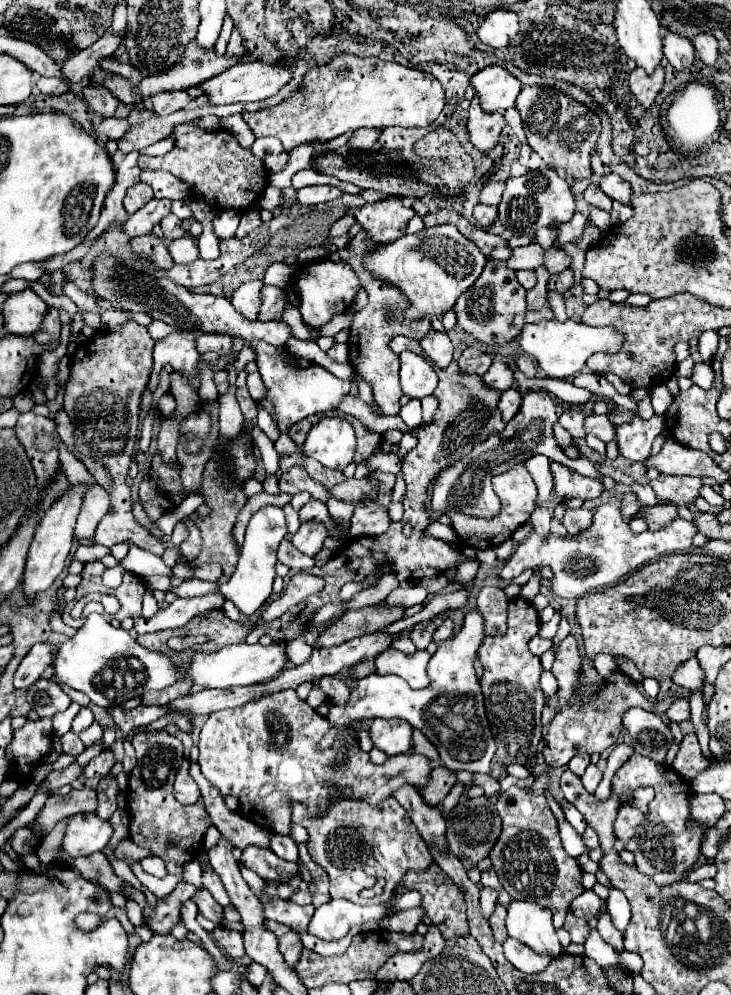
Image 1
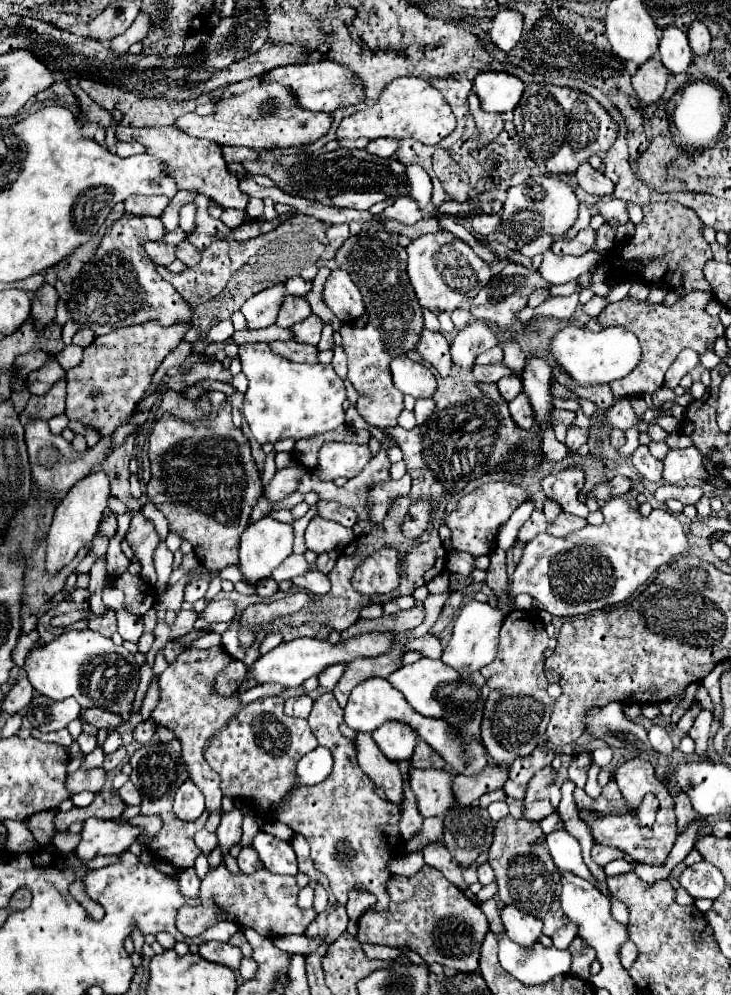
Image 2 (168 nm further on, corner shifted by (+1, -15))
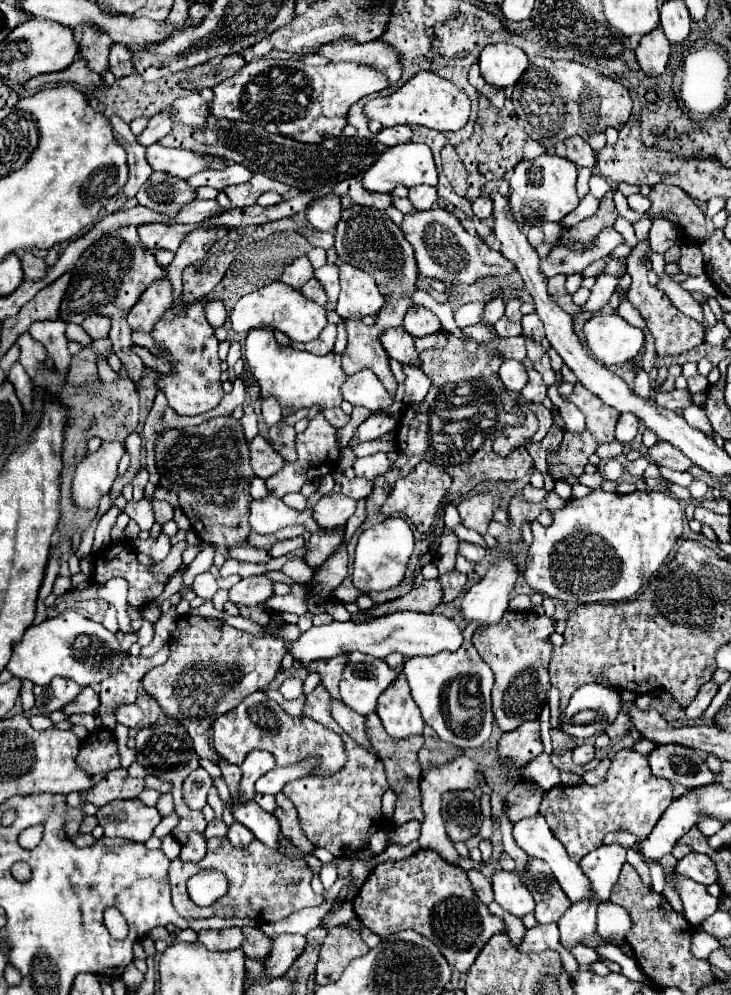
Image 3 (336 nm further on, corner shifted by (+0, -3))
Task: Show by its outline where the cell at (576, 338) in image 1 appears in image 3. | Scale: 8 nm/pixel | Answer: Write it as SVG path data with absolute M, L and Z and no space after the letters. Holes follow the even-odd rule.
M600 313L586 321L584 339L594 357L610 367L632 361L640 353L644 345L644 331L632 327L620 315Z

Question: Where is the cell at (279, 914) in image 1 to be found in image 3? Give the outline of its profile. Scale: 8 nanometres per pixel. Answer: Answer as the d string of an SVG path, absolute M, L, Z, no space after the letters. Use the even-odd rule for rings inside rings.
M226 837L222 839L208 839L208 853L200 863L186 863L180 859L174 859L168 869L168 879L170 879L170 889L172 889L172 905L182 917L239 917L257 919L262 921L280 921L288 917L294 911L300 911L304 907L316 907L324 901L322 895L312 891L312 881L314 873L306 865L304 857L288 859L282 857L278 851L272 851L270 847L264 847L258 839L254 839L248 847L238 849L228 843ZM202 869L218 869L226 873L230 881L230 891L226 897L220 901L212 903L210 907L198 907L190 901L188 891L186 891L186 881L188 877L196 875Z

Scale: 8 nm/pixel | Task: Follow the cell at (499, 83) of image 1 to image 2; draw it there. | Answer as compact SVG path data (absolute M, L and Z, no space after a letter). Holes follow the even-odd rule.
M487 71L475 77L473 91L481 99L483 111L509 113L517 107L523 95L523 83L513 75Z

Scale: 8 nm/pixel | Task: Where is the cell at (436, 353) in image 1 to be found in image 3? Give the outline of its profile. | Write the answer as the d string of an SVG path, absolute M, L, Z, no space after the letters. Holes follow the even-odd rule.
M412 305L406 311L402 325L412 337L424 337L424 335L432 335L440 331L438 317L422 305Z

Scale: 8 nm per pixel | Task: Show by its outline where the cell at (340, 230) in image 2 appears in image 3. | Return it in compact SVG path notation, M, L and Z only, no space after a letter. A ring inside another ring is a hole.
M324 195L314 199L308 207L306 207L306 219L312 227L316 227L318 231L334 231L336 223L340 221L340 199L338 195Z

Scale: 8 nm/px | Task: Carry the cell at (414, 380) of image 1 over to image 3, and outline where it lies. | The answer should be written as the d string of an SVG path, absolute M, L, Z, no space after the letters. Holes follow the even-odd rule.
M392 327L380 333L380 343L392 359L400 363L418 365L418 351L414 347L414 337L404 331L404 327Z

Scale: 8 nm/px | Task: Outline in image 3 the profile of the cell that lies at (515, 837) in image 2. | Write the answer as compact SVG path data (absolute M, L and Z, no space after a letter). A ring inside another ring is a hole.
M532 857L528 863L528 869L520 877L536 899L536 911L534 911L536 921L538 923L558 923L558 919L566 913L566 909L572 903L564 895L560 885L556 883L552 871L548 871L548 865Z

